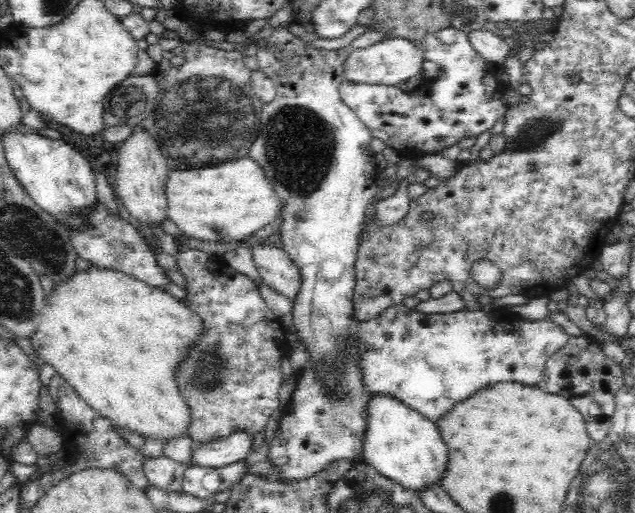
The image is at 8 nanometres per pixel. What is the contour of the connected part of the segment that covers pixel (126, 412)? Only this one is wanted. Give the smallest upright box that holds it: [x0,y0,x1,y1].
[30,266,204,446]

